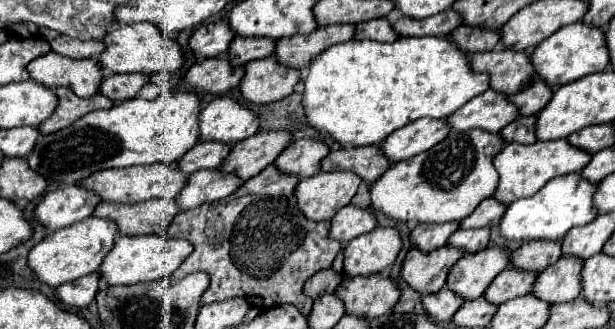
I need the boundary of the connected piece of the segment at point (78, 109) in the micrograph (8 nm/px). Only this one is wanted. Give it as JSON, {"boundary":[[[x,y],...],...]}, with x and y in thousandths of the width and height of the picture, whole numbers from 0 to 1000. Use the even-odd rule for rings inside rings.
{"boundary":[[[98,264],[91,271],[91,295],[94,295],[94,319],[88,331],[88,343],[72,368],[65,374],[62,398],[68,410],[78,410],[78,404],[91,404],[104,386],[111,386],[114,374],[127,368],[130,356],[137,356],[140,343],[146,337],[156,337],[156,331],[176,331],[179,319],[185,319],[179,301],[172,301],[169,289],[156,283],[143,301],[130,301],[124,295],[114,271],[107,264]]]}

